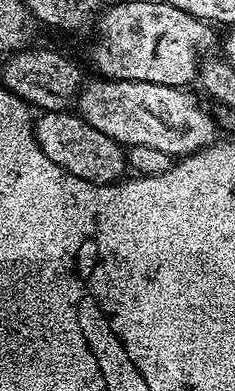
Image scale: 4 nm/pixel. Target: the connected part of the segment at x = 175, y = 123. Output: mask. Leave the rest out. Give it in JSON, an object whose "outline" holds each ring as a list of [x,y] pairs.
{"outline":[[[97,78],[94,84],[86,83],[77,93],[75,108],[82,120],[95,126],[99,134],[107,134],[116,144],[151,146],[180,158],[206,148],[219,136],[214,113],[208,112],[188,92],[185,88],[159,86],[155,82]]]}

